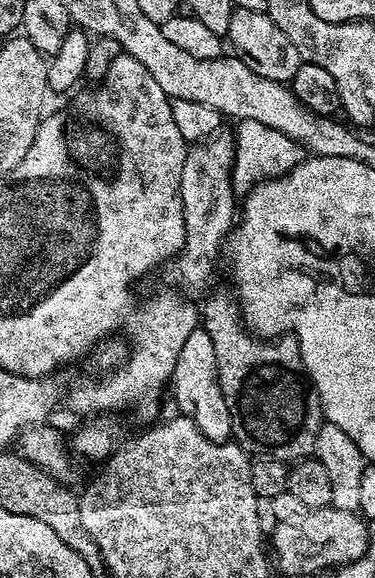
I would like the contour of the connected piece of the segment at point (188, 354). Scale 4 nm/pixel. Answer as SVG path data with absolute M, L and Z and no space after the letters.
M199 329L188 333L184 349L180 349L180 361L176 361L172 391L173 387L174 403L178 406L177 414L181 418L189 419L193 427L212 441L224 443L231 438L232 417L228 413L224 393L220 393L220 381L216 373L216 352L212 350L212 337L208 337L206 331Z

